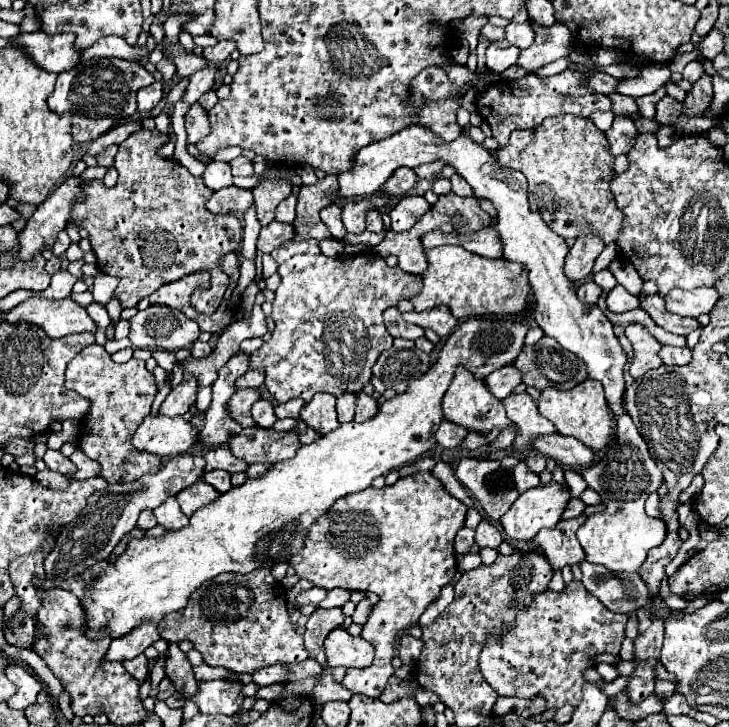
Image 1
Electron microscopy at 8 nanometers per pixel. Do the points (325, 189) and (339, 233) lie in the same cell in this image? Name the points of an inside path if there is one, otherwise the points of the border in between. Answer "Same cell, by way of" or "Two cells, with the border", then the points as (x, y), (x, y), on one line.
Two cells, with the border (332, 237), (330, 231), (326, 228), (326, 226), (324, 226), (323, 220), (320, 218), (320, 212), (327, 205), (330, 205), (331, 203), (335, 202)

